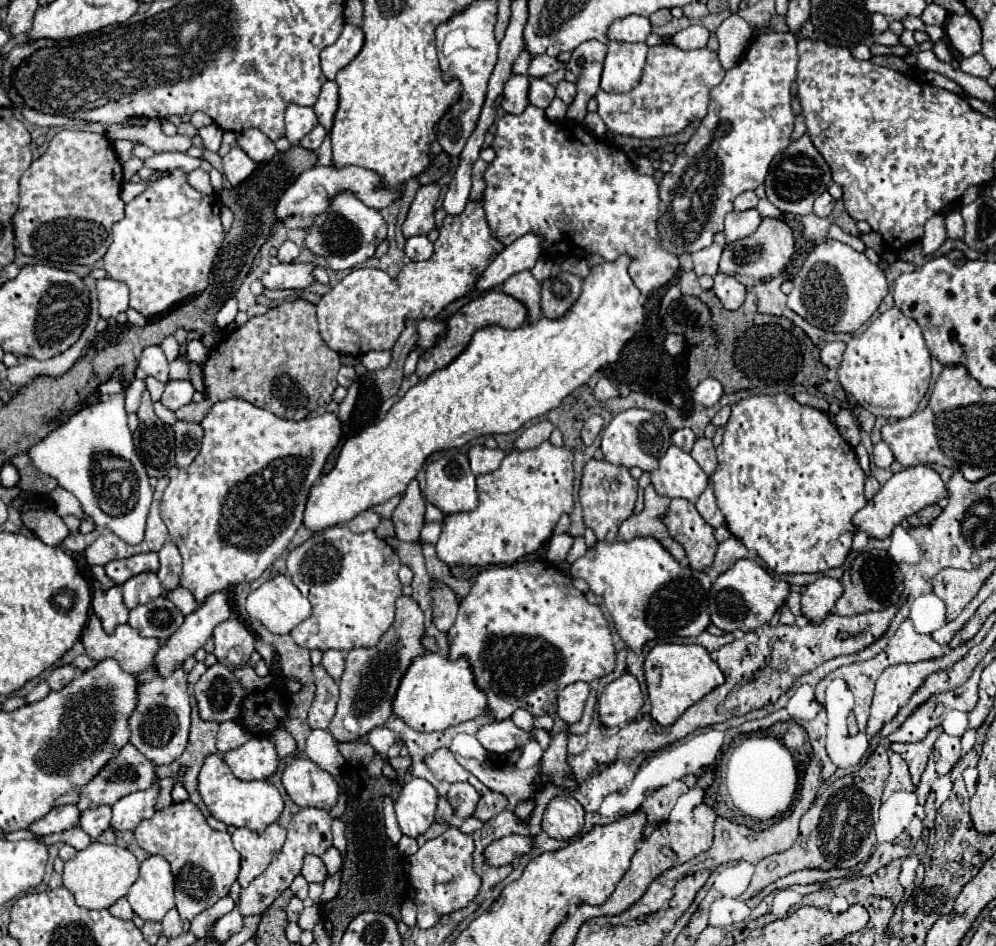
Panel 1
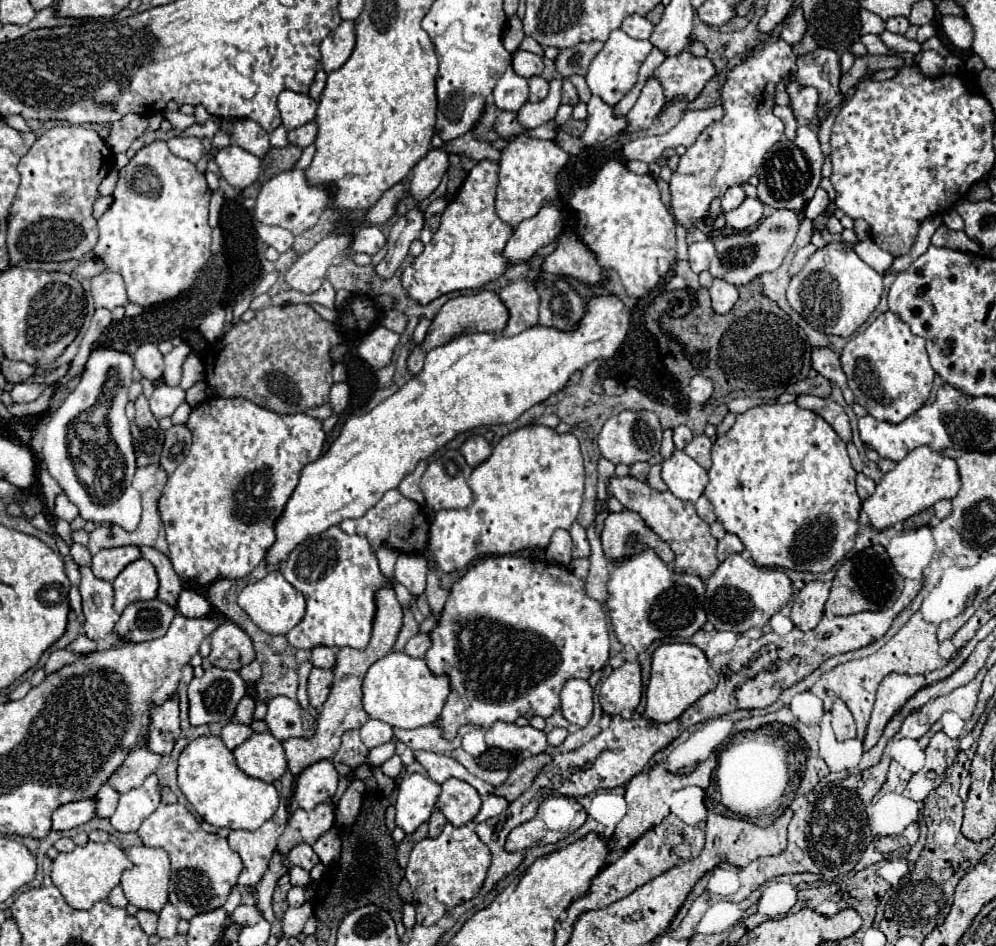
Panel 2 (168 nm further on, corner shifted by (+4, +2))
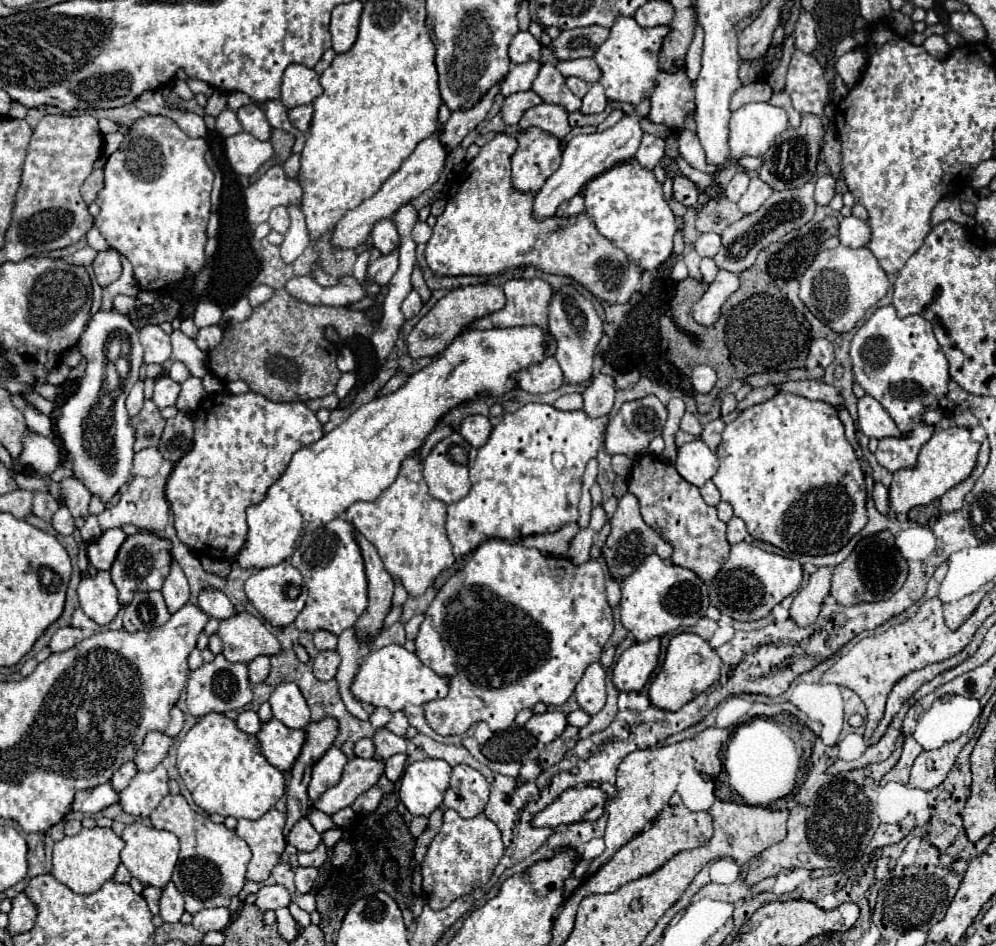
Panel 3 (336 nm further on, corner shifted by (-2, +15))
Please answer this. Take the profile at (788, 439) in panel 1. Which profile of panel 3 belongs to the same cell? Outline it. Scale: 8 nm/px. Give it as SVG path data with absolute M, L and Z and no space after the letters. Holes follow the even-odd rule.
M790 392L776 394L744 410L724 428L716 456L720 468L712 476L712 482L720 490L722 502L734 508L734 516L746 522L748 532L756 540L768 542L784 552L822 556L838 552L868 522L866 484L860 462L844 436L838 410L826 402L808 400Z

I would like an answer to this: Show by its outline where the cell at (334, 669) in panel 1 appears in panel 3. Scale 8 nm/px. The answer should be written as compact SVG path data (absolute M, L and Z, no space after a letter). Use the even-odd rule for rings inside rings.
M318 630L314 632L314 646L316 650L336 650L336 636L332 632L326 630Z

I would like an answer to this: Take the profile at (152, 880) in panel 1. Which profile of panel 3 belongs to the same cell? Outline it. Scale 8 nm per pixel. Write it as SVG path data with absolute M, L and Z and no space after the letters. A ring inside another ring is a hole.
M132 824L126 826L126 830L122 832L122 840L126 842L126 846L120 856L122 856L122 864L130 870L130 874L138 878L144 886L164 888L170 882L172 870L178 860L178 838L172 832L156 830L144 824Z

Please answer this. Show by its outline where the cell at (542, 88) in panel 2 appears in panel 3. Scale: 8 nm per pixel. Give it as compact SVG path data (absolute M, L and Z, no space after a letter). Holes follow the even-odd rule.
M542 64L532 90L542 96L544 102L552 102L552 104L562 104L568 112L576 112L582 106L582 100L578 96L574 96L568 86L564 76L558 72L556 66L552 64Z

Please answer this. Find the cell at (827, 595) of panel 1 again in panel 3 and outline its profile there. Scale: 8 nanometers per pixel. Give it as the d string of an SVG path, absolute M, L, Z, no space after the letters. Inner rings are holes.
M818 568L808 584L796 594L790 606L790 616L798 626L810 626L818 618L822 602L830 592L830 576L828 568Z

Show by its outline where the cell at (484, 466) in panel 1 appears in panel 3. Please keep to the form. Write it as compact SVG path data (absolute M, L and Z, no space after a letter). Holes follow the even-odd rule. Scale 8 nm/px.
M466 416L462 426L460 426L460 434L474 448L480 448L482 444L486 444L490 432L492 432L492 424L490 424L490 420L486 416Z

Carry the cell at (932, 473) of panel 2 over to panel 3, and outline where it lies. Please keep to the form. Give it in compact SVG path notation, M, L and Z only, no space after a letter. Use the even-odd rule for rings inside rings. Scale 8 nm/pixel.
M950 426L946 430L936 428L932 438L922 446L918 454L918 462L914 468L904 468L894 474L894 480L890 484L890 510L894 514L906 514L914 506L930 504L936 498L940 498L944 492L948 492L954 484L962 482L972 468L976 466L976 454L980 444L970 440L970 430L960 426Z

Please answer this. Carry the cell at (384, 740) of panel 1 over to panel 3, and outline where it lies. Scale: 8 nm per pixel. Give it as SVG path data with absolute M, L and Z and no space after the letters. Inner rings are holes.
M376 708L374 714L370 714L370 724L374 728L384 728L392 718L392 712L388 708Z

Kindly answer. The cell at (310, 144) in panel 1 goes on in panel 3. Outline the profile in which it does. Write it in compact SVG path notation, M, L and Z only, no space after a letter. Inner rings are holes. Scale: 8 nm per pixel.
M312 104L298 106L298 108L288 110L288 118L290 118L290 122L292 122L300 132L308 132L308 130L310 130L310 120L312 120L312 116L314 116L314 108L312 108Z

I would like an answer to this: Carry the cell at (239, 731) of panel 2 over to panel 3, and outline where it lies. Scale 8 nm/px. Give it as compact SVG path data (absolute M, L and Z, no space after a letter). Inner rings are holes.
M244 710L244 712L240 712L240 716L238 716L238 720L236 720L236 726L242 730L242 732L246 732L246 734L256 734L258 730L260 730L260 718L258 718L258 714L256 712L252 712L252 710Z

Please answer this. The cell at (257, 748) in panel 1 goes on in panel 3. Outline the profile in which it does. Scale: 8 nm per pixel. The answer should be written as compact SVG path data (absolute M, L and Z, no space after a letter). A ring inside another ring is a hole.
M280 720L264 722L262 728L256 734L258 740L258 752L278 770L286 772L294 766L294 760L300 754L300 748L304 744L304 732L302 730L290 730Z

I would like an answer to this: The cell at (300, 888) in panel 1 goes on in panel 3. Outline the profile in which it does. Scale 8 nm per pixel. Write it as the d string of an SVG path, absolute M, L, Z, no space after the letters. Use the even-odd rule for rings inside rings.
M320 844L314 852L300 852L298 854L298 864L300 866L322 866L322 862L328 858L328 850L324 848L324 844Z

